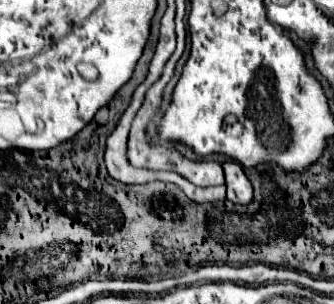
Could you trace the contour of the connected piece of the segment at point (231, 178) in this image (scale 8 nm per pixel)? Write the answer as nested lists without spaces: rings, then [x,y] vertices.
[[[225,162],[225,184],[227,184],[227,200],[233,204],[249,204],[253,200],[253,188],[243,168],[237,162]]]

